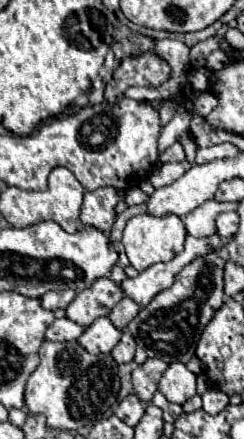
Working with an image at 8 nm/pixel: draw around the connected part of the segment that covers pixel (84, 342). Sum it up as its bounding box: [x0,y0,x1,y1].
[77,316,121,354]

